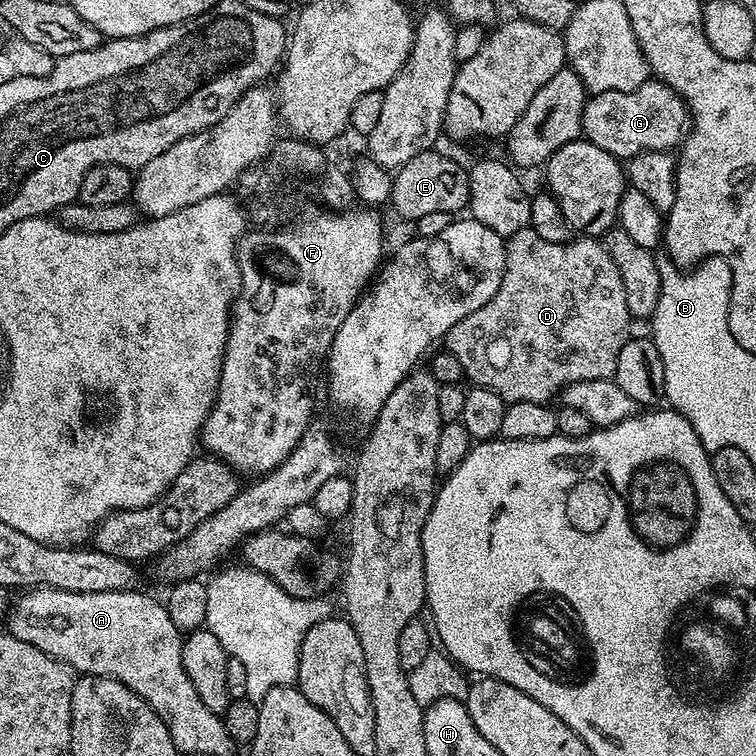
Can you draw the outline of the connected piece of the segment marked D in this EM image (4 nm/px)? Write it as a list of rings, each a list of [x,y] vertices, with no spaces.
[[[529,226],[518,230],[513,236],[507,237],[504,246],[504,273],[494,298],[490,298],[490,302],[486,302],[486,306],[466,314],[466,318],[462,318],[462,322],[450,326],[442,344],[450,354],[454,354],[454,358],[458,358],[462,362],[462,366],[466,369],[467,379],[469,381],[472,379],[471,383],[475,387],[492,388],[494,394],[498,394],[504,399],[505,404],[510,405],[514,402],[548,404],[551,401],[551,396],[552,399],[559,397],[564,388],[574,382],[611,380],[615,377],[618,354],[622,354],[622,346],[630,338],[628,323],[630,323],[630,317],[626,306],[626,290],[622,290],[622,274],[618,274],[618,266],[614,266],[614,258],[610,258],[607,248],[599,239],[572,238],[563,244],[555,244],[554,242],[546,242]]]

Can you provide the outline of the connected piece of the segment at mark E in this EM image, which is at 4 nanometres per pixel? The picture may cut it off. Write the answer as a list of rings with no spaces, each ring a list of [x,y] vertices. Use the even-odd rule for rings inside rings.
[[[429,150],[410,158],[392,176],[390,207],[402,220],[422,218],[422,214],[435,214],[438,210],[460,214],[468,207],[468,174],[465,165],[443,156],[437,150]]]

